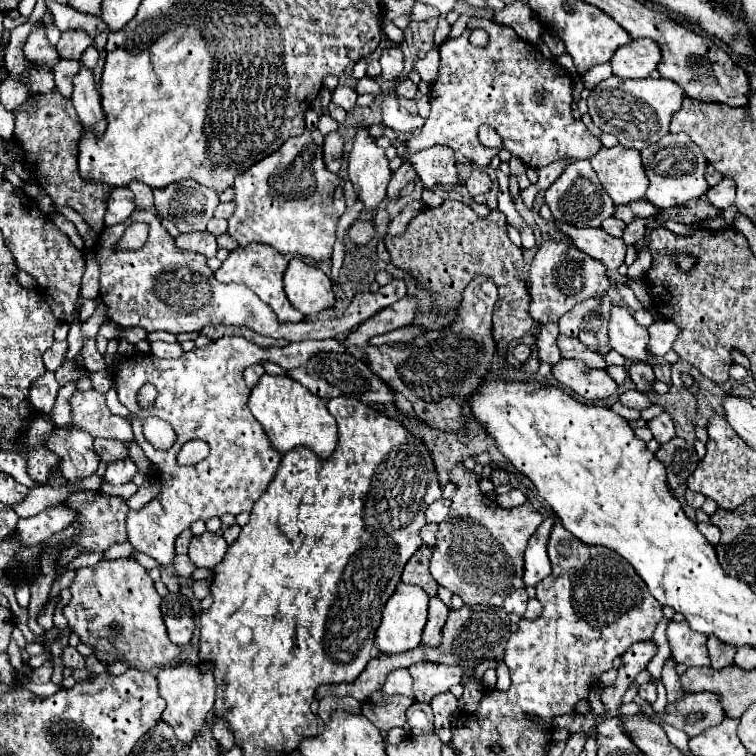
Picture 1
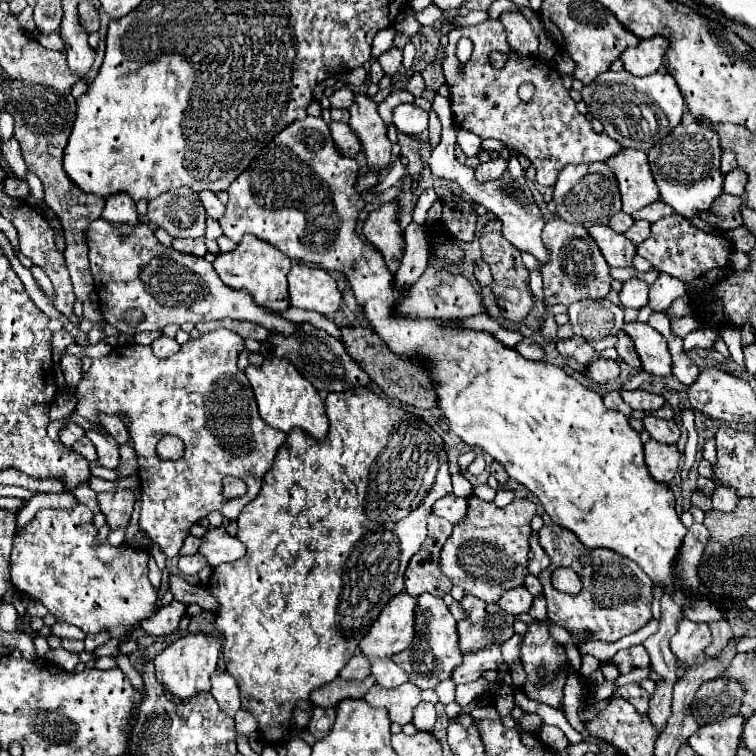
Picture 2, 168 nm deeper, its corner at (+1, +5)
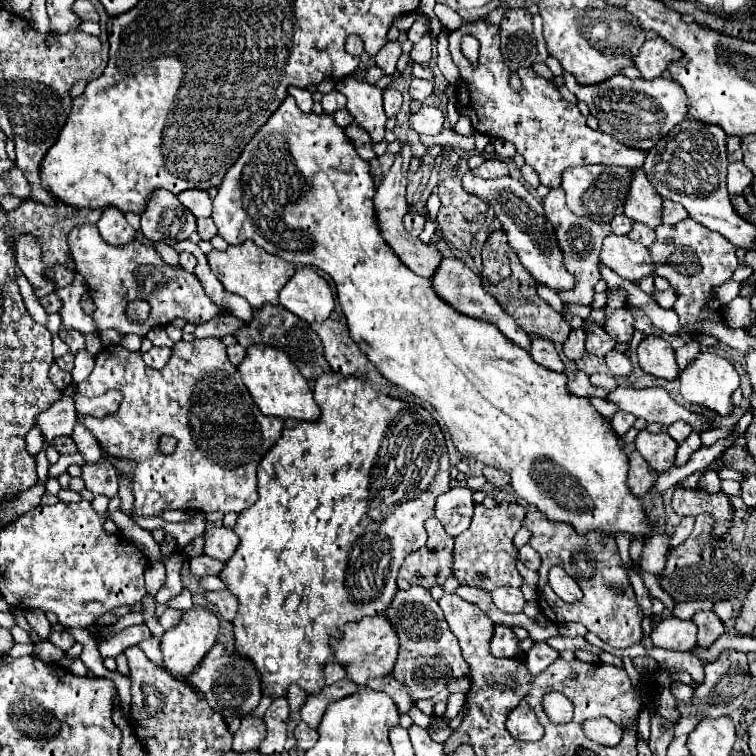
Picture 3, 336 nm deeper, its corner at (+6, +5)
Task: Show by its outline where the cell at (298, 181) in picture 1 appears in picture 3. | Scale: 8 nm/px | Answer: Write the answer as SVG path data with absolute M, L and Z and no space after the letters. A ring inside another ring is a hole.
M286 96L286 100L274 112L274 116L258 130L258 134L244 148L240 160L236 160L236 164L226 172L224 182L218 186L218 196L214 198L212 218L214 218L214 224L218 226L218 234L228 244L240 244L244 240L254 240L266 252L272 252L272 254L284 258L286 262L292 262L294 266L316 266L316 268L322 268L324 272L328 272L330 278L338 284L338 300L340 300L342 310L346 314L350 334L360 344L360 348L366 352L366 356L374 362L374 366L398 388L404 388L406 392L410 392L410 394L418 396L420 400L432 404L436 408L436 412L440 414L440 418L446 422L446 428L448 428L452 442L458 448L458 452L462 456L466 456L468 460L478 460L486 466L494 466L494 468L510 474L514 492L520 498L524 498L528 504L534 504L542 514L548 516L548 520L566 522L582 536L586 532L600 532L600 534L608 534L608 536L616 536L616 532L624 532L624 534L630 536L630 540L642 538L644 542L648 542L652 532L654 532L654 524L646 516L642 500L636 494L632 494L632 490L628 488L628 482L626 482L626 478L628 478L628 456L626 456L624 448L620 446L620 436L614 432L612 424L606 422L604 416L596 408L592 408L590 398L570 394L570 390L566 386L568 376L564 372L554 372L554 370L548 370L548 368L532 362L528 352L514 346L508 338L504 338L504 334L496 326L492 326L490 322L484 322L484 320L464 316L464 314L456 312L454 308L450 308L440 298L436 298L436 292L432 290L430 280L416 276L412 270L408 270L398 260L398 256L390 250L390 246L382 240L376 218L374 218L374 204L372 204L374 192L376 192L374 190L374 178L370 174L368 162L362 160L356 154L352 142L348 142L342 128L334 124L332 116L328 116L328 114L316 116L314 112L304 114L296 106L294 98Z

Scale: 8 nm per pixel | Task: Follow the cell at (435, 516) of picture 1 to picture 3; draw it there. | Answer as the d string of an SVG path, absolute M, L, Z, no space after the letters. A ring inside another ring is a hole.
M450 488L444 492L434 506L434 518L438 518L444 526L444 530L450 536L462 534L470 526L474 502L472 502L472 490L470 488Z

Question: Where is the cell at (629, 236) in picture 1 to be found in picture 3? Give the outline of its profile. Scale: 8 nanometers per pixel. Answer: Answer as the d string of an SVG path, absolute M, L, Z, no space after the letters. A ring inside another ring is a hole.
M634 222L634 224L632 224L632 230L628 232L628 236L630 236L634 242L640 242L642 246L650 246L650 244L654 242L654 238L656 238L654 230L648 228L648 226L644 226L644 224L640 224L640 222Z

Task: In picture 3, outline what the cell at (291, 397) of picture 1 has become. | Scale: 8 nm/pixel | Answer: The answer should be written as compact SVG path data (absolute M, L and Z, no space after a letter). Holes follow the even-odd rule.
M250 346L246 358L238 366L238 372L262 414L276 416L282 420L286 418L306 420L306 422L320 420L320 408L312 398L312 390L308 382L282 350L272 346Z

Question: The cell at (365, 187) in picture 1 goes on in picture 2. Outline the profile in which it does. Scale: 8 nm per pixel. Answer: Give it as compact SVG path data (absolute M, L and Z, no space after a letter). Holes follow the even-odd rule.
M355 94L349 114L349 126L361 140L369 168L381 172L391 162L391 140L387 138L387 126L377 112L377 102L373 102L373 98L367 94Z

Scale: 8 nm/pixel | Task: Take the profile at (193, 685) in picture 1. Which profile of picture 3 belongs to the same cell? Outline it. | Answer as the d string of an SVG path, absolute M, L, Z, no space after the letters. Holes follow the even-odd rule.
M200 606L186 610L182 616L182 622L162 636L160 650L162 650L164 668L170 670L172 674L188 678L188 674L192 674L192 670L196 670L196 666L200 666L200 662L204 660L204 654L208 654L208 650L212 650L216 640L218 640L218 618L214 616L214 612L200 608Z

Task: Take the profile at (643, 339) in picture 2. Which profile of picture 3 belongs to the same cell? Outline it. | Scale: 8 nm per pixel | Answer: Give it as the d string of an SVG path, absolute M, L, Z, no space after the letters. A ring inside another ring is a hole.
M646 334L640 340L636 354L638 354L638 364L644 372L648 372L656 378L664 378L664 380L678 378L674 350L664 338Z

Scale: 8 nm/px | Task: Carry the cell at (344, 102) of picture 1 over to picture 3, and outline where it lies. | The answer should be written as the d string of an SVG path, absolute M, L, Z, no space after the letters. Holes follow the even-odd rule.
M332 90L330 94L326 94L322 98L322 108L324 108L326 114L334 114L336 110L340 110L344 106L346 106L346 98L338 90Z

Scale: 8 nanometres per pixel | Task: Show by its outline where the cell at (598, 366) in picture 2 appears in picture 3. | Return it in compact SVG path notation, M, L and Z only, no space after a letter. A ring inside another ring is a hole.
M610 350L604 358L606 358L606 366L608 366L612 376L628 376L630 374L632 364L630 364L630 360L622 352Z

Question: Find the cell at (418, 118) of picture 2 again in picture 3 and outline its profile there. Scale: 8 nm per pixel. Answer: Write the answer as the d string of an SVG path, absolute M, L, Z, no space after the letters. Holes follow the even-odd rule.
M422 106L418 112L412 112L408 122L410 122L410 128L418 134L434 136L434 134L442 132L442 128L444 128L442 126L442 122L444 122L442 112L434 106Z

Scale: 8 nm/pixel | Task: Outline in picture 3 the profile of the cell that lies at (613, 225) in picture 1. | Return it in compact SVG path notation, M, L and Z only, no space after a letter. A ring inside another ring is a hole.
M620 214L620 216L614 216L614 218L612 218L610 226L612 226L614 234L628 234L628 230L630 230L630 226L632 226L632 220L626 218L624 214Z

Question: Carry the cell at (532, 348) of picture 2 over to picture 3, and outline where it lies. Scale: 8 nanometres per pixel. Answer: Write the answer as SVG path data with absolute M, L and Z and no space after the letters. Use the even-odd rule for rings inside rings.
M534 338L532 340L532 346L530 346L530 356L534 362L550 368L550 370L556 370L556 372L562 372L564 370L564 364L558 356L558 350L552 342L544 340L544 338Z

